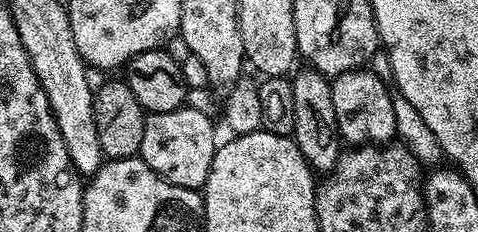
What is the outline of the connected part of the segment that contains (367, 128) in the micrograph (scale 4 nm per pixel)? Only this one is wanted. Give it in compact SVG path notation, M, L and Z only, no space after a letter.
M358 70L332 77L329 86L331 102L335 104L337 129L342 141L349 146L385 146L397 134L394 93L388 83L385 85L375 73L369 71Z

